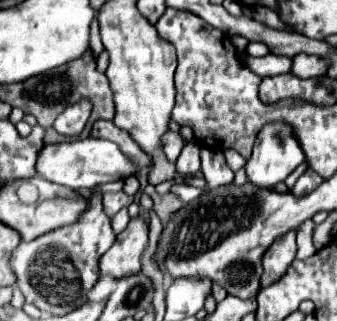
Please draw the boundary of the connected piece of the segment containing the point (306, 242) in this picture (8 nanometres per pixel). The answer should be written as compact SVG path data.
M307 220L307 222L297 230L297 246L299 246L297 258L299 258L299 260L305 260L305 258L309 258L309 256L313 256L313 254L317 252L315 246L313 246L313 240L311 240L313 228L315 228L315 224L313 224L311 220Z

